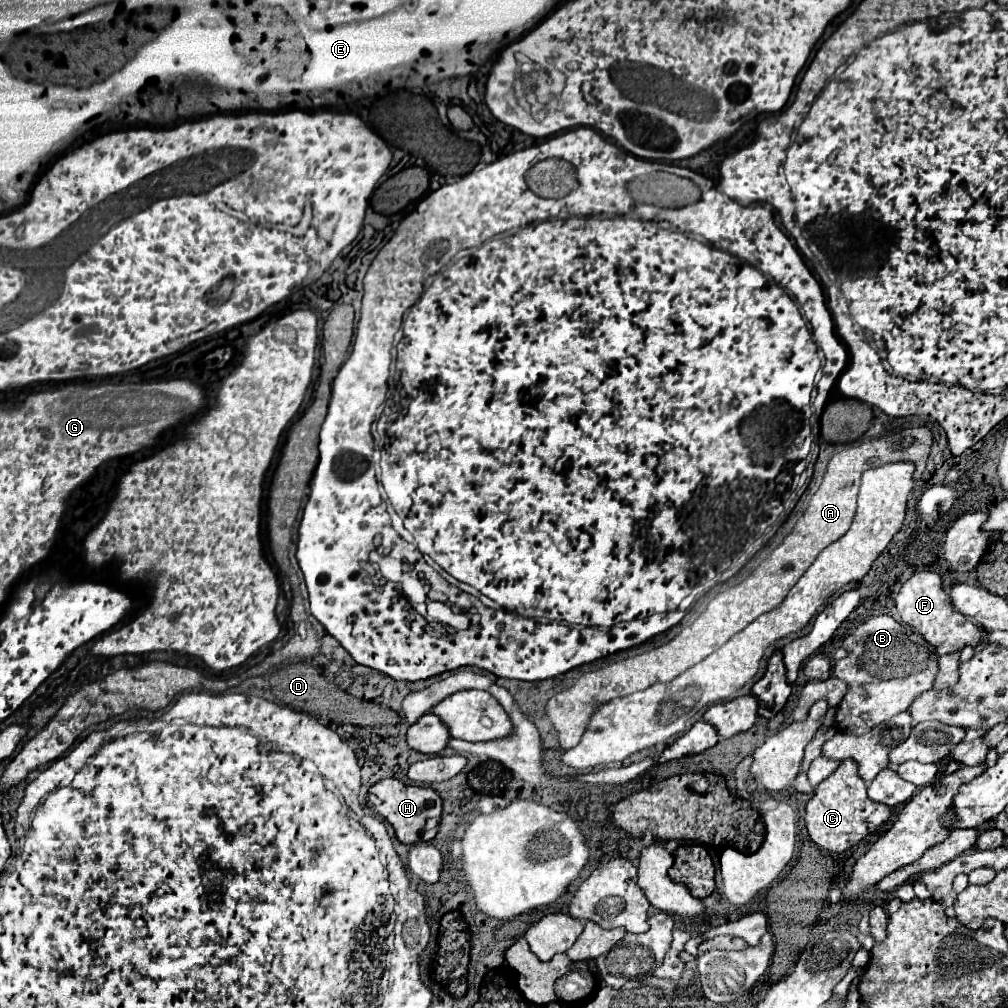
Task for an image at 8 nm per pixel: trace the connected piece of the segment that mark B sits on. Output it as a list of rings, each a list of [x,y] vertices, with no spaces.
[[[874,616],[866,620],[846,636],[842,648],[848,652],[848,656],[834,662],[832,676],[848,684],[848,692],[836,710],[836,728],[844,734],[866,734],[880,722],[886,722],[892,716],[908,710],[916,696],[932,688],[934,676],[938,672],[938,654],[934,652],[934,648],[930,648],[930,644],[926,644],[926,640],[918,636],[918,632],[898,624],[892,616]]]

